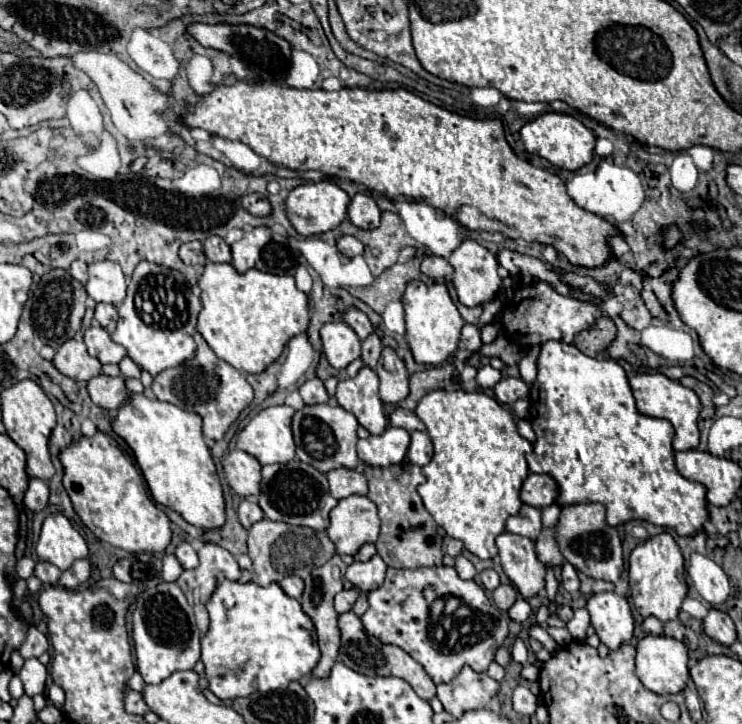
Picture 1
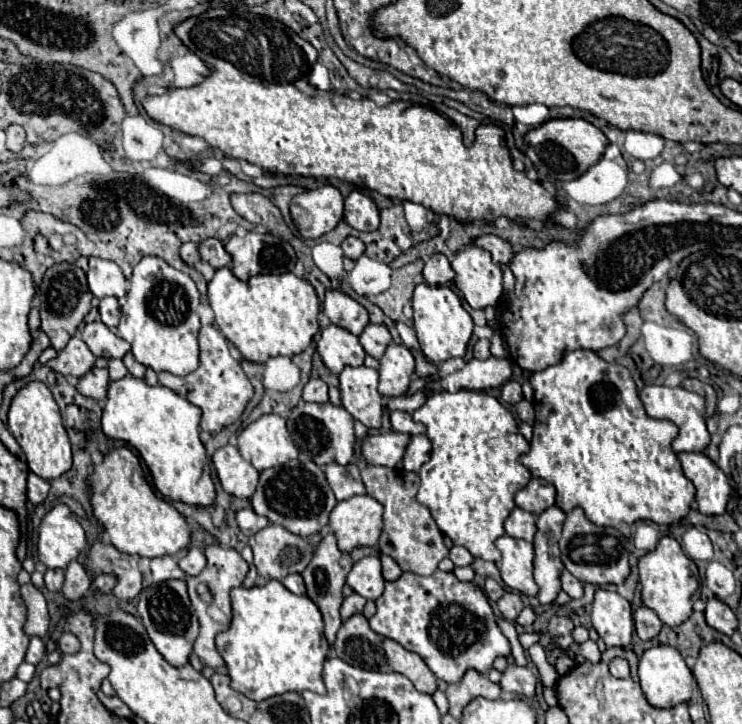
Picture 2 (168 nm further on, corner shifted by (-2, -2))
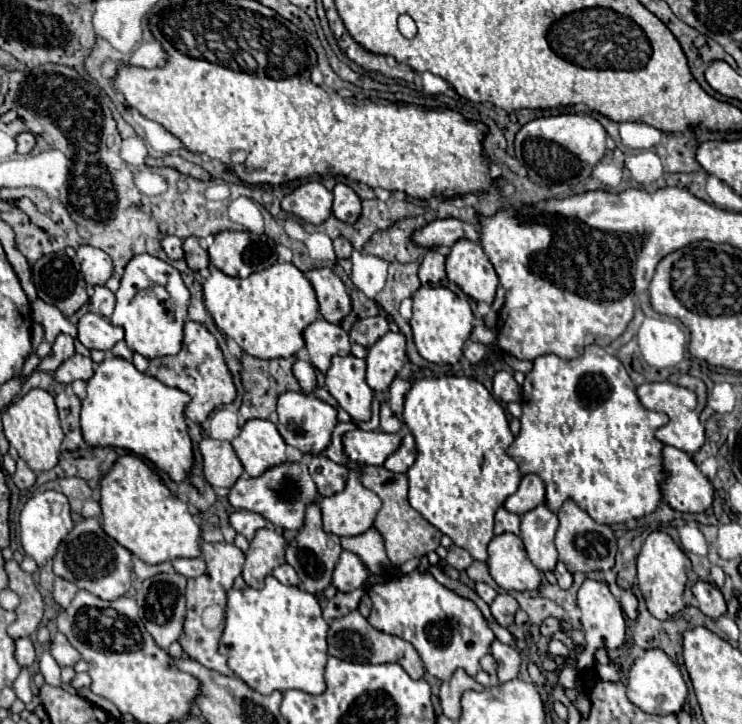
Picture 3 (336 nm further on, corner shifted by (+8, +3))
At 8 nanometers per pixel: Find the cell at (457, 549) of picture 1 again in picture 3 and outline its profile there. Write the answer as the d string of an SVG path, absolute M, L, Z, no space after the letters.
M452 544L452 546L448 548L446 562L448 562L448 566L458 568L458 570L462 572L462 570L466 570L466 568L472 564L472 556L470 556L470 554L468 554L464 548L460 548L460 546Z

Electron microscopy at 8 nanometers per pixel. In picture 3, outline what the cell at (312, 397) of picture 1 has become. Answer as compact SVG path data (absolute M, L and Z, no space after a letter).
M296 360L294 364L294 376L302 388L304 394L312 394L314 388L316 388L316 374L314 374L314 368L310 362L304 362L304 360Z

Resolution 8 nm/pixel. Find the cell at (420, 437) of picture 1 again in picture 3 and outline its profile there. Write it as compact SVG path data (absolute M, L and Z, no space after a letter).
M408 432L408 434L404 434L400 448L386 458L384 466L392 472L406 472L414 464L414 460L416 460L416 442L414 442L412 434Z

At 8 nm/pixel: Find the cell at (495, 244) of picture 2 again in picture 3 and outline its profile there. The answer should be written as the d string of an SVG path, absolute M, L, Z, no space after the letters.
M446 218L446 220L434 220L422 230L416 232L414 240L420 246L452 246L458 240L472 240L480 242L480 230L468 222L456 220L456 218Z

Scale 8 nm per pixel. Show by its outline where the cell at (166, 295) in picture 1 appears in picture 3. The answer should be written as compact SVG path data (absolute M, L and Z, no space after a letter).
M150 254L132 256L124 268L124 276L116 292L116 308L110 322L124 328L126 344L132 352L138 352L150 360L158 356L172 356L180 352L184 340L182 330L188 318L188 302L190 292L174 266Z

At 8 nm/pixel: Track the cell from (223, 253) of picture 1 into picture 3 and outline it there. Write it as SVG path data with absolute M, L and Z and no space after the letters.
M196 236L186 238L182 248L184 248L184 254L186 254L184 260L186 260L186 264L188 264L192 270L200 272L200 270L206 270L206 268L210 266L208 252L200 246L200 238L196 238Z

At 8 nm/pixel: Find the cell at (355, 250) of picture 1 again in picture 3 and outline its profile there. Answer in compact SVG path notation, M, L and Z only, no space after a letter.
M336 238L334 248L336 248L336 258L350 258L350 254L354 250L346 238Z

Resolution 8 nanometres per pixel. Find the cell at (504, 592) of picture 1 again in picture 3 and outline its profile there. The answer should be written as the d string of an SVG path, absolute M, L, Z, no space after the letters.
M498 594L490 604L492 616L500 626L508 626L514 622L514 614L518 610L518 602L510 594Z

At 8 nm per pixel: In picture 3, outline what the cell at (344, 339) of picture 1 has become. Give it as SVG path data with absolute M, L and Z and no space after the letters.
M318 318L304 330L304 342L310 354L310 362L320 372L328 370L332 356L350 354L348 332L340 324L326 322L324 318Z

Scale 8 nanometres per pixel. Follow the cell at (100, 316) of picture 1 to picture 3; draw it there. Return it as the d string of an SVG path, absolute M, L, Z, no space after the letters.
M96 286L90 298L90 306L92 306L92 312L100 314L102 318L110 318L114 310L114 294L106 286Z

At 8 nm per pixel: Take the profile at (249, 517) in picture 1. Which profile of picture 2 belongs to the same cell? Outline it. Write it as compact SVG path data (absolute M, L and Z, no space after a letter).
M242 509L236 513L236 521L238 521L238 527L244 535L252 537L256 535L260 529L264 529L270 521L264 517L264 515L256 515L252 509Z

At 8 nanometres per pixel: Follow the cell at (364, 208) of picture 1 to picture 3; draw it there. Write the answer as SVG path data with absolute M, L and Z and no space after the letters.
M338 184L334 188L332 214L342 222L356 222L356 218L360 218L360 210L362 210L362 200L358 198L358 194L346 184Z

